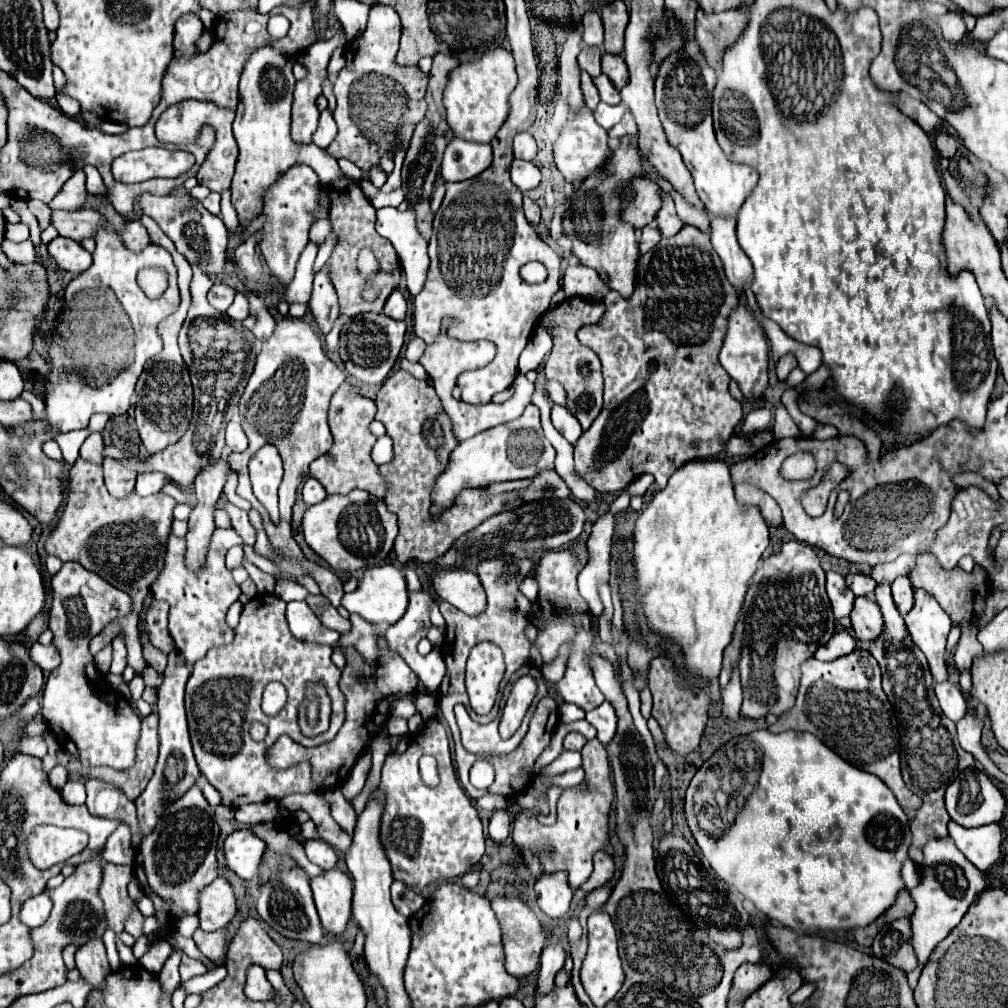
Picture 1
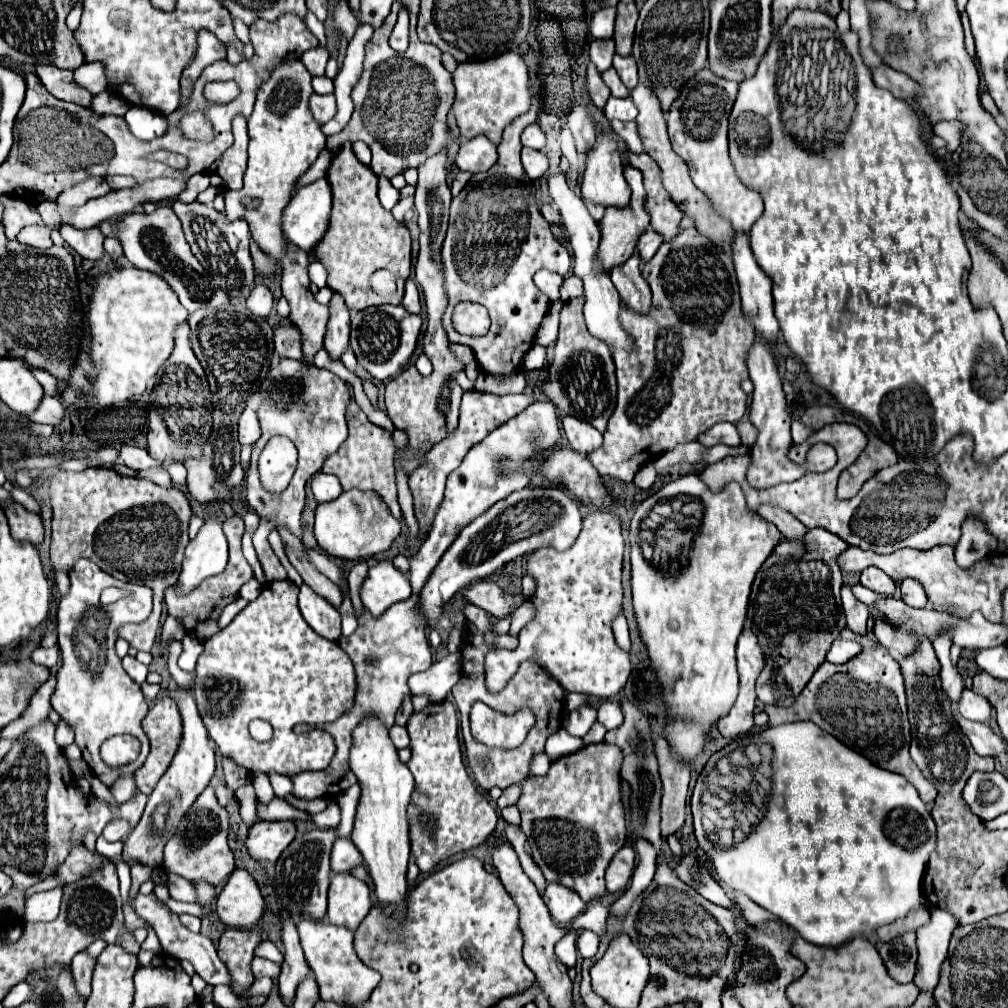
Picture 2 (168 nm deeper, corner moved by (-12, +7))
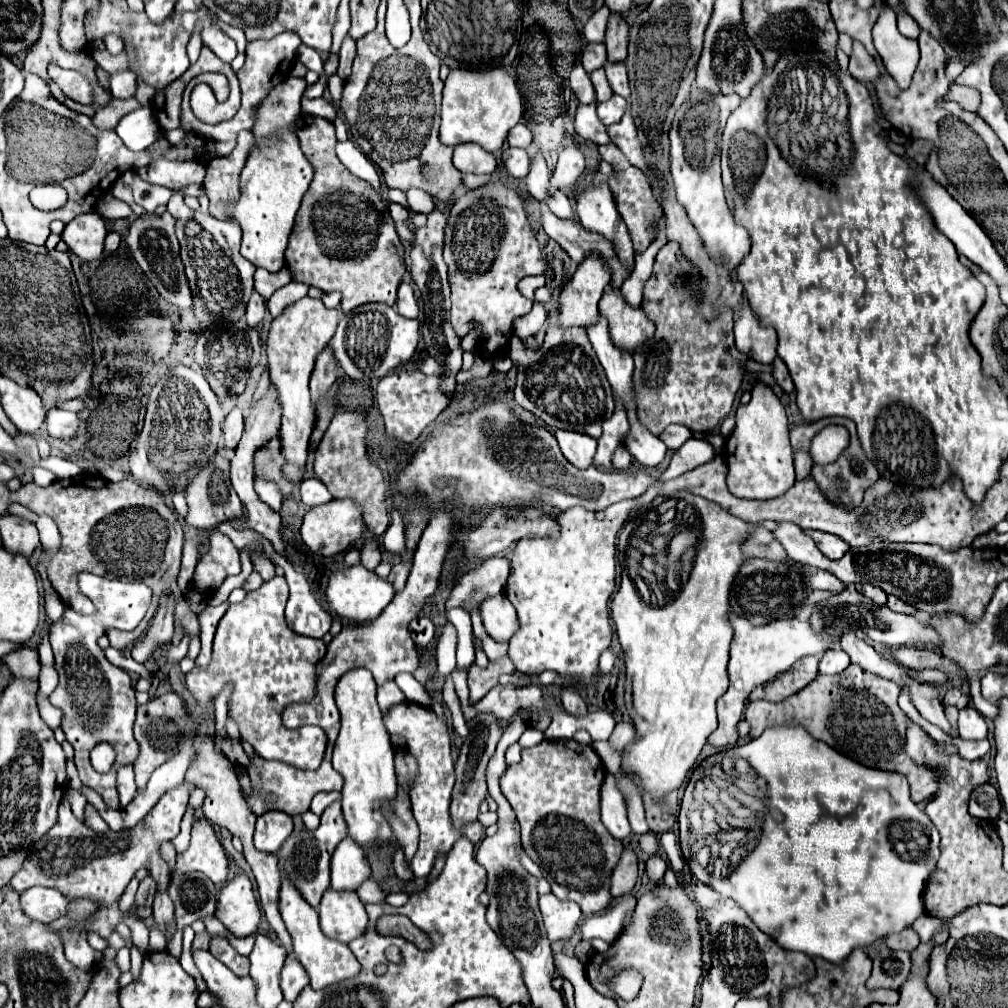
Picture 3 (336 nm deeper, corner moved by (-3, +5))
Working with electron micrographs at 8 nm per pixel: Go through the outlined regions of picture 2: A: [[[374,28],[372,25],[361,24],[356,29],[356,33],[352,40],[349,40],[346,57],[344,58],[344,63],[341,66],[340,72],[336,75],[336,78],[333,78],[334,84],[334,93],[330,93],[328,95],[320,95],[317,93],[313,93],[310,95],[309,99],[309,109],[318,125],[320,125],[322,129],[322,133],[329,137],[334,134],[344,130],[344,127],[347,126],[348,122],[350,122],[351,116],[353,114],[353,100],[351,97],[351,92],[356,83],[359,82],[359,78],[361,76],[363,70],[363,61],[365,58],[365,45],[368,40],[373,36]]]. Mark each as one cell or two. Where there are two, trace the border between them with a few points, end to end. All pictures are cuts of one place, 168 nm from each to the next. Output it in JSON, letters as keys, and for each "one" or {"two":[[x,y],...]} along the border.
{"A":{"two":[[333,93],[336,106],[335,113],[320,126]]}}

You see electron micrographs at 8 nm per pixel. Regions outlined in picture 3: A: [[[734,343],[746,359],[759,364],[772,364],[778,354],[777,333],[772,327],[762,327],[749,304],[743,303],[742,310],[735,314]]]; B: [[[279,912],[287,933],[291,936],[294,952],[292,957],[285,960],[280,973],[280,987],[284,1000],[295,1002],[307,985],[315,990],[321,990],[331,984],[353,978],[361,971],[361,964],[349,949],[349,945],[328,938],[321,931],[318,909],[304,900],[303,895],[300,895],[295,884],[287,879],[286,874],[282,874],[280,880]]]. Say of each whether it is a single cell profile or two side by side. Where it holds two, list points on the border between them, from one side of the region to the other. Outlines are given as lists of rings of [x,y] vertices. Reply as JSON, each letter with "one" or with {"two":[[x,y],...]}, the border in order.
{"A":"one","B":{"two":[[293,955],[306,972],[310,984]]}}

